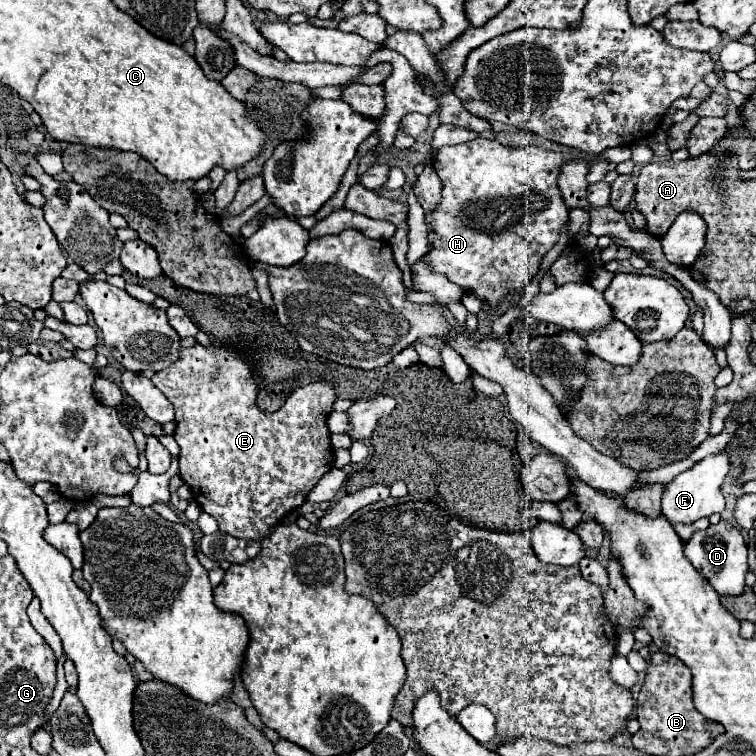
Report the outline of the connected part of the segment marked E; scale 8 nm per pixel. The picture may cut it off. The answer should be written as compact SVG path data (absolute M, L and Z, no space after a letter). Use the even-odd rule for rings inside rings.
M194 345L190 349L182 349L180 353L180 359L176 363L172 363L168 369L164 371L158 371L154 377L152 377L152 383L168 397L168 401L174 405L176 409L176 431L174 431L174 439L178 441L180 445L180 477L186 485L190 485L192 489L192 495L194 495L194 501L202 507L204 513L212 515L216 521L218 521L218 527L220 531L228 533L228 535L234 535L234 537L242 537L242 539L256 539L260 541L262 535L268 535L270 527L280 523L280 519L294 511L294 507L300 507L306 499L306 495L312 491L312 487L322 479L324 473L328 473L332 469L332 459L334 459L334 453L330 449L330 431L328 431L328 425L326 425L326 419L328 419L328 413L330 413L330 407L332 407L332 401L336 399L336 393L334 389L324 383L324 381L314 381L310 385L304 385L297 387L289 393L286 397L286 403L282 405L282 409L274 411L274 413L266 413L262 409L258 409L256 405L256 393L258 393L258 387L252 379L252 371L246 363L246 359L240 357L240 353L228 353L228 351L234 351L234 349L226 349L226 347L202 347L202 345Z

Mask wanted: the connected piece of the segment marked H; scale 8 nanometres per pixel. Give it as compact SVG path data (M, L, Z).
M474 139L468 143L460 143L460 145L452 145L452 147L442 147L436 157L434 157L434 167L440 169L440 179L442 179L442 199L436 205L436 209L426 213L426 227L428 227L428 253L424 255L424 263L430 271L434 273L442 273L446 275L452 283L456 283L458 287L462 287L466 293L476 295L480 301L498 307L508 293L518 293L524 289L524 285L530 281L530 277L538 271L538 265L542 261L542 257L554 247L554 243L558 241L560 235L560 227L566 223L564 221L564 199L560 195L560 189L556 185L556 177L560 173L560 165L562 161L568 159L580 159L568 153L556 153L556 151L546 151L540 147L504 147L498 141L488 141L488 139Z

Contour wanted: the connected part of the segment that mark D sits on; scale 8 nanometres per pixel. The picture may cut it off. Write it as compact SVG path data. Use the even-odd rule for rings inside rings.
M720 521L704 531L696 531L684 545L684 555L720 595L740 595L740 591L744 589L744 575L748 571L746 543L742 533L732 523Z

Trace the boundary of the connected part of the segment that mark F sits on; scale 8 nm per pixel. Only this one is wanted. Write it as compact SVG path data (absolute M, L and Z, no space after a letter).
M734 433L732 435L734 443L728 443L726 449L722 453L714 453L704 457L702 461L698 461L694 467L690 467L688 471L680 473L678 477L674 477L666 489L664 489L664 497L662 497L662 515L672 521L672 523L692 523L700 517L710 517L712 513L720 513L724 509L724 495L720 491L724 477L730 469L730 457L744 451L744 445L740 443L740 435Z

